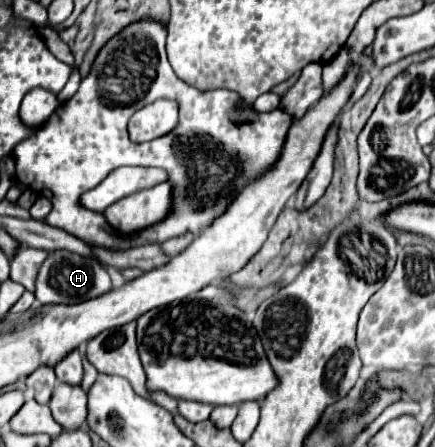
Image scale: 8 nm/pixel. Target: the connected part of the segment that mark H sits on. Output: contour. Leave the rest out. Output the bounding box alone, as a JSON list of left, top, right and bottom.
[35,250,111,304]

